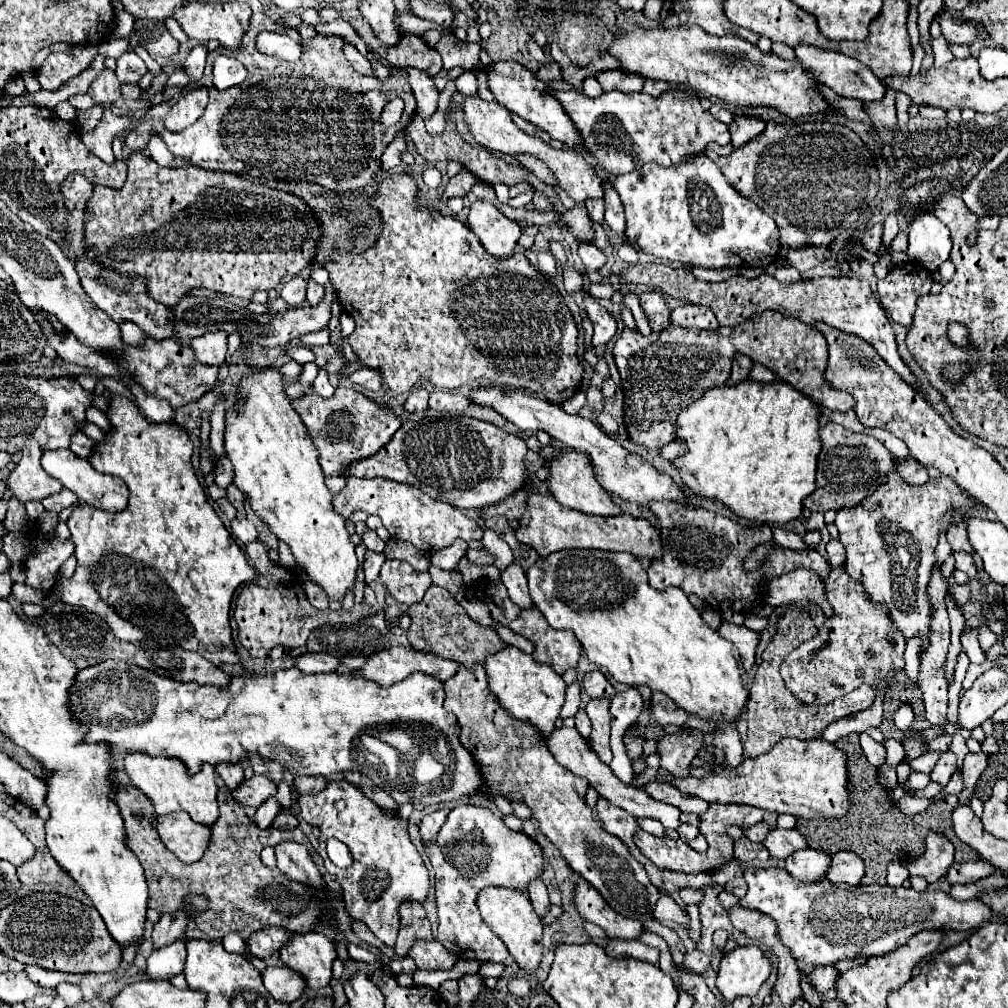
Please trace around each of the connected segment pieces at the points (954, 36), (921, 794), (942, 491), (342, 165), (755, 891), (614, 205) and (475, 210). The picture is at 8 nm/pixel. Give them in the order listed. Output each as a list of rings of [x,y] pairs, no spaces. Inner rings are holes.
[[[940,9],[936,13],[938,21],[940,21],[940,29],[946,37],[946,41],[950,43],[958,43],[958,45],[970,45],[976,35],[978,35],[978,29],[974,25],[968,25],[966,21],[958,21],[952,13],[948,13],[946,9]]]
[[[931,781],[925,789],[912,791],[912,793],[910,793],[910,797],[918,797],[918,799],[930,799],[939,794],[943,788],[944,787],[938,785],[938,783]]]
[[[894,471],[886,485],[880,485],[872,497],[852,509],[836,513],[836,527],[840,541],[846,547],[846,573],[854,583],[860,583],[878,605],[886,605],[890,619],[898,631],[908,639],[918,637],[920,651],[930,645],[930,599],[926,585],[934,565],[934,549],[938,545],[940,529],[946,525],[946,513],[956,503],[964,507],[970,497],[946,475],[930,479],[922,487],[908,485]]]
[[[266,13],[252,15],[250,23],[252,27],[242,39],[240,53],[218,49],[218,53],[238,57],[240,63],[248,69],[248,75],[240,85],[228,91],[214,89],[212,61],[216,57],[216,51],[210,51],[202,79],[186,87],[187,90],[200,87],[208,89],[210,99],[204,115],[194,125],[186,127],[180,133],[166,131],[163,118],[176,103],[178,97],[175,97],[168,102],[152,106],[143,117],[146,118],[144,119],[146,125],[140,123],[132,131],[128,131],[124,143],[132,151],[138,151],[140,147],[142,149],[146,147],[150,135],[158,133],[174,155],[188,157],[192,165],[204,169],[228,171],[250,179],[262,177],[268,181],[294,181],[294,173],[290,173],[288,169],[292,169],[290,165],[298,163],[298,181],[318,183],[326,189],[340,191],[362,189],[366,185],[372,185],[380,167],[380,155],[394,139],[394,135],[402,129],[402,125],[382,127],[382,131],[368,131],[366,125],[380,125],[374,119],[378,119],[384,105],[390,102],[393,96],[396,97],[392,94],[413,93],[407,81],[405,67],[426,71],[430,77],[434,77],[442,69],[440,53],[428,47],[422,41],[422,37],[410,33],[402,33],[398,45],[386,47],[372,35],[366,20],[349,20],[356,33],[364,39],[364,43],[372,51],[388,59],[392,69],[400,70],[398,75],[392,75],[386,82],[382,82],[376,77],[364,77],[352,69],[342,51],[342,45],[346,43],[344,37],[329,36],[318,37],[312,41],[300,41],[302,47],[300,61],[288,63],[276,57],[262,55],[256,49],[256,37],[262,31],[286,33],[288,37],[292,37],[296,35],[296,31],[278,27]],[[316,125],[332,125],[332,131],[316,131]]]
[[[748,867],[746,869],[746,883],[748,883],[748,893],[744,899],[740,899],[740,905],[746,909],[760,911],[764,915],[770,915],[776,921],[778,927],[778,937],[780,941],[790,949],[796,961],[804,961],[808,965],[820,965],[814,967],[808,973],[808,983],[816,993],[828,993],[834,989],[840,971],[830,965],[840,959],[856,959],[858,955],[864,957],[880,957],[886,953],[896,951],[902,947],[912,935],[916,935],[922,929],[932,929],[932,931],[970,931],[976,929],[978,925],[986,923],[992,919],[992,909],[988,905],[977,905],[977,901],[957,901],[949,894],[942,891],[910,891],[906,887],[888,887],[888,885],[834,885],[828,879],[818,881],[818,883],[800,883],[792,879],[786,869],[758,869],[758,867]]]
[[[604,181],[604,203],[606,203],[606,223],[610,225],[612,231],[616,231],[618,235],[624,235],[626,229],[626,221],[624,221],[624,209],[620,203],[620,197],[616,193],[616,189],[612,187],[610,181]]]
[[[476,201],[470,205],[468,227],[478,237],[482,247],[486,247],[486,251],[496,259],[510,257],[522,235],[522,229],[516,221],[504,217],[486,201]]]

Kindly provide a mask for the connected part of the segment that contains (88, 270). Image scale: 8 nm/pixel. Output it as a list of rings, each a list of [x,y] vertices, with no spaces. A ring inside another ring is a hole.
[[[86,255],[76,263],[76,271],[78,271],[82,287],[84,287],[86,295],[92,299],[92,303],[96,307],[100,307],[104,313],[108,313],[118,325],[124,321],[132,321],[148,337],[152,337],[156,341],[162,341],[162,339],[168,339],[174,335],[174,333],[170,333],[170,329],[166,329],[166,317],[170,317],[170,307],[156,303],[154,299],[150,299],[146,295],[146,281],[126,279],[112,269],[106,269],[102,265],[94,265],[92,259],[88,259]]]

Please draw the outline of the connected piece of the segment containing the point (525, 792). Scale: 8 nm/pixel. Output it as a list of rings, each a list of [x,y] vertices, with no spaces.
[[[460,665],[460,671],[448,679],[444,683],[444,691],[446,691],[446,701],[444,707],[448,711],[452,711],[458,719],[460,725],[460,743],[470,749],[472,757],[476,759],[476,765],[482,773],[482,777],[488,781],[486,787],[490,789],[490,799],[494,795],[502,795],[506,797],[510,803],[514,801],[524,801],[530,811],[532,817],[540,823],[542,833],[560,849],[562,857],[568,859],[570,867],[580,873],[594,889],[600,891],[600,895],[606,899],[606,903],[620,915],[630,917],[630,919],[638,919],[638,921],[646,921],[652,917],[652,905],[658,901],[658,889],[650,883],[644,865],[640,865],[628,851],[626,845],[622,845],[622,841],[618,841],[618,837],[606,833],[600,823],[592,817],[590,807],[584,801],[584,795],[588,791],[588,781],[582,777],[576,777],[574,773],[570,773],[566,767],[562,767],[558,761],[554,761],[552,753],[548,751],[548,747],[538,741],[536,731],[522,721],[514,721],[514,717],[510,719],[510,715],[498,705],[496,697],[488,691],[488,679],[486,679],[486,671],[482,665],[472,667],[470,671]]]

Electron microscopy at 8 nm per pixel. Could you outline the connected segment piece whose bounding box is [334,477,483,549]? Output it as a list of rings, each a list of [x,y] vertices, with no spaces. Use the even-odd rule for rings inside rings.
[[[348,477],[346,487],[334,497],[334,511],[340,513],[344,519],[348,519],[358,509],[366,511],[368,515],[378,515],[394,539],[408,541],[418,549],[422,549],[422,545],[426,549],[442,549],[452,545],[452,541],[457,538],[469,542],[479,541],[483,536],[483,530],[477,522],[454,509],[452,505],[426,497],[426,493],[422,493],[418,487],[386,481],[380,477],[376,479]]]

